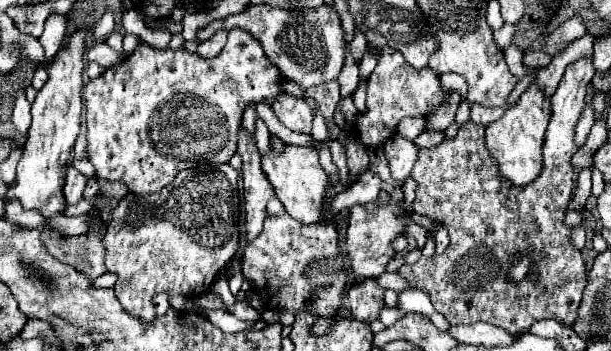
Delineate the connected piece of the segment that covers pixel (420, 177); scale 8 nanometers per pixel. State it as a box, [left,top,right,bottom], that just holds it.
[399,57,593,335]

